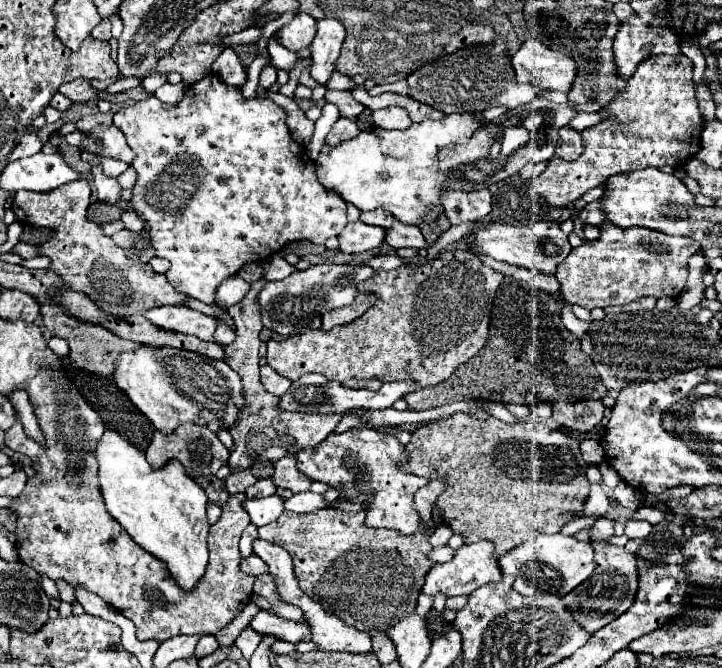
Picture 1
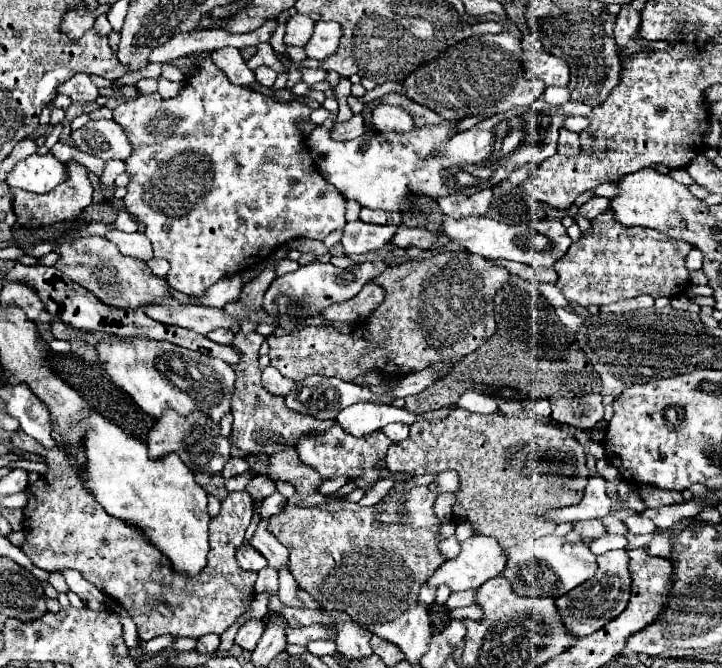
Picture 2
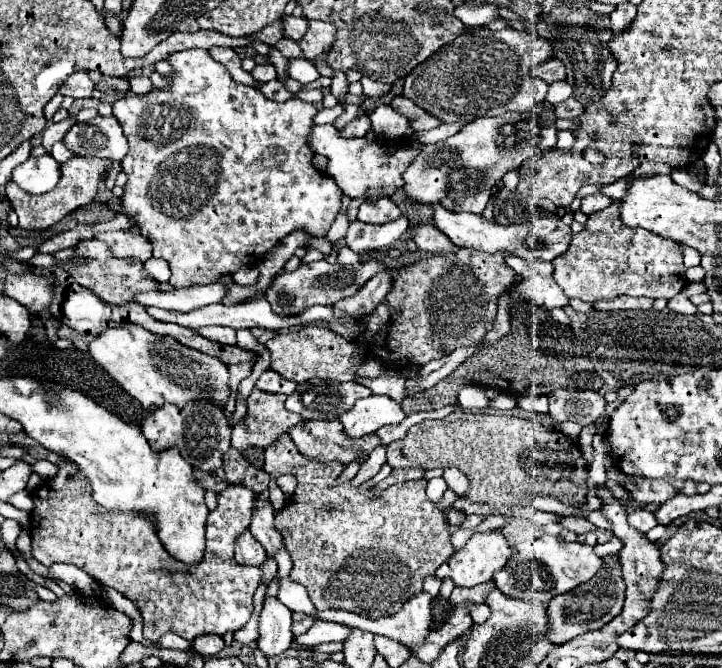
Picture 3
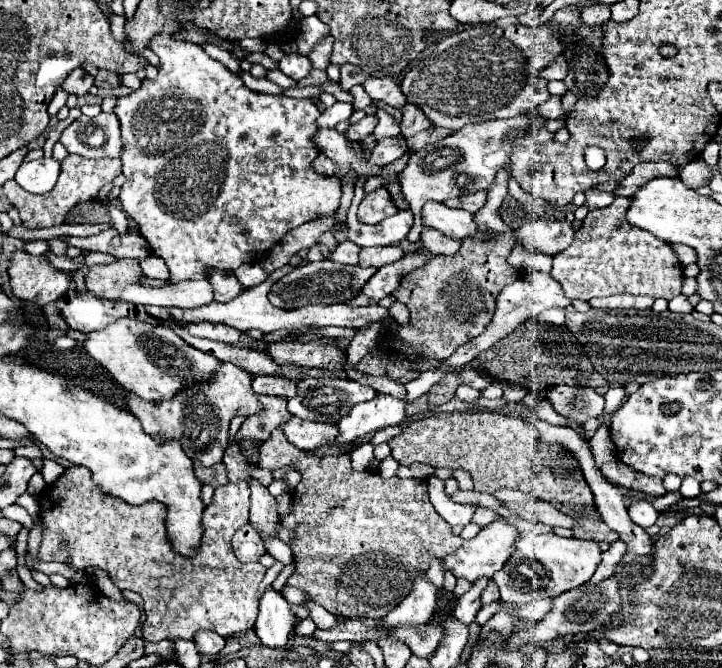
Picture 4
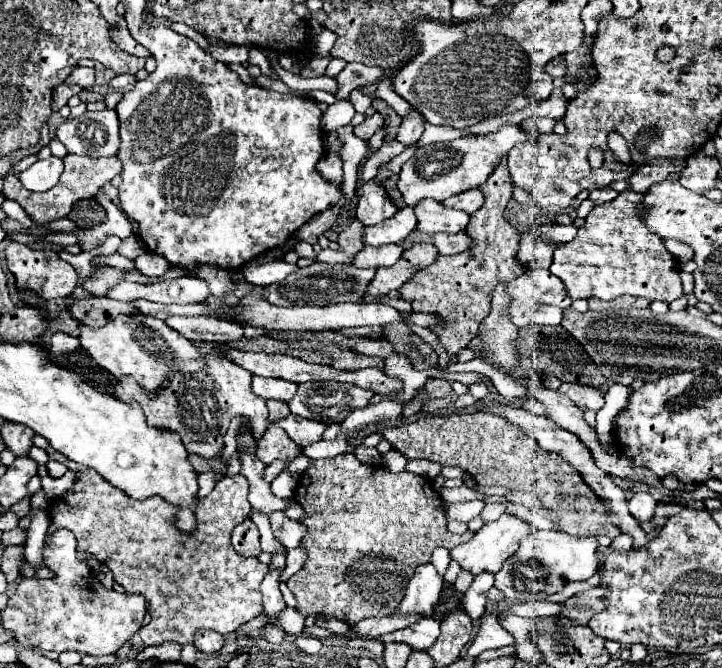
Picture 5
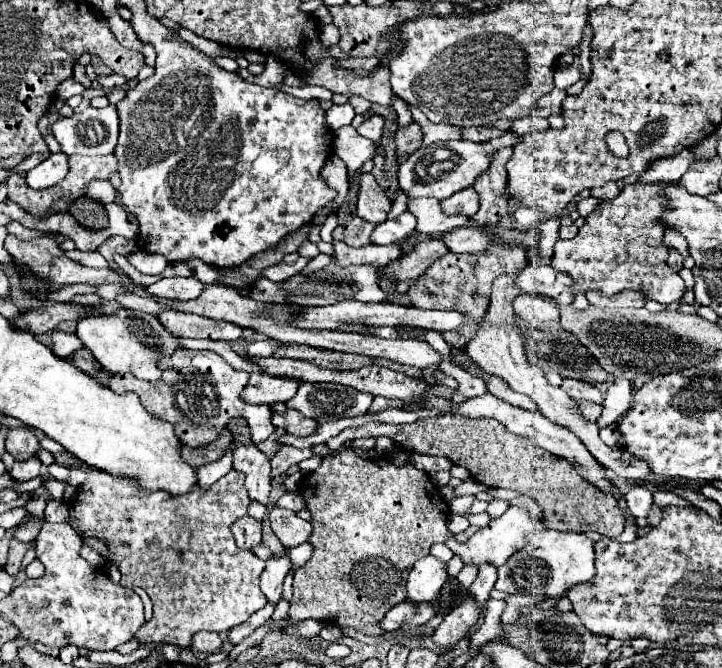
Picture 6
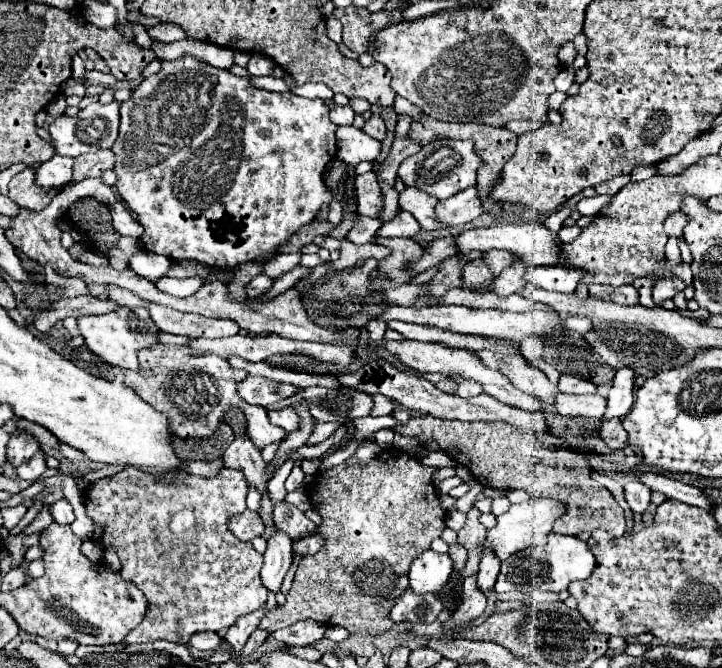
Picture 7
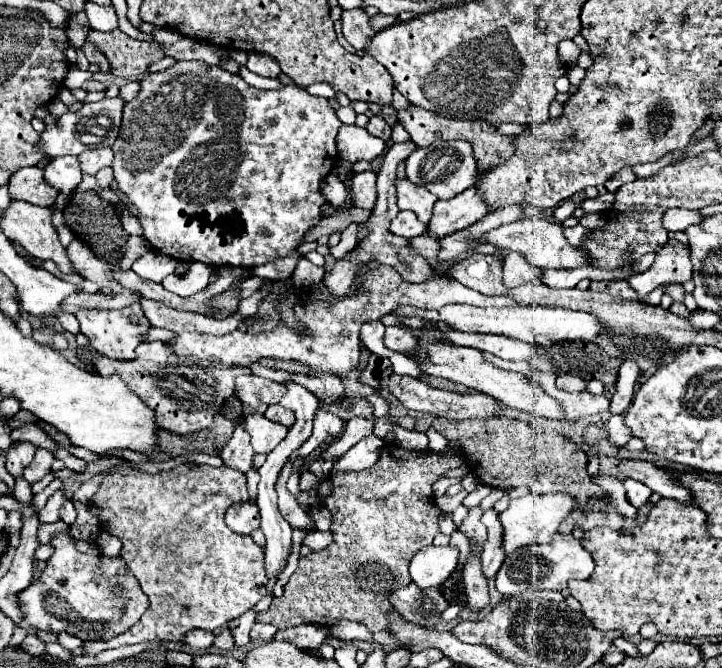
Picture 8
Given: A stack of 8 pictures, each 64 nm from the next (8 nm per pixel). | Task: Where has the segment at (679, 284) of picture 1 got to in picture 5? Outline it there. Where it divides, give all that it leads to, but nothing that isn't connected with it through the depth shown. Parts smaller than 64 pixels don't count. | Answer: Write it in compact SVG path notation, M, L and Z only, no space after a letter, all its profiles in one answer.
M624 190L616 200L594 206L578 228L576 238L554 250L550 272L562 280L572 300L590 296L612 300L622 294L632 294L672 302L684 294L678 264L666 250L662 238L652 234L638 218L632 218L632 214L638 214L638 198L642 198L642 194Z

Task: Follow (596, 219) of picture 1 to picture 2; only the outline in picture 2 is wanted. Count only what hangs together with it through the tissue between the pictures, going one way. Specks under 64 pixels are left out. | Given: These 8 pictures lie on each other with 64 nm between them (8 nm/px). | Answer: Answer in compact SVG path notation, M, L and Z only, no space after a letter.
M592 196L584 206L580 206L578 208L578 214L582 216L582 218L586 218L586 220L596 220L596 216L598 214L602 214L602 212L606 212L608 210L608 206L610 206L610 200L608 198L600 198L600 196Z

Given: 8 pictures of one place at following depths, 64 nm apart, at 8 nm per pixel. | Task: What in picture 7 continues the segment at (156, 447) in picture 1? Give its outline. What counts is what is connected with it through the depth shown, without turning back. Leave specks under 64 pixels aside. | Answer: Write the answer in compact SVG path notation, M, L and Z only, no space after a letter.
M160 344L150 350L142 350L140 354L140 366L152 370L152 376L142 376L132 370L122 368L108 368L108 374L112 378L120 378L122 384L132 388L144 402L148 402L154 410L166 414L170 422L170 430L182 438L182 440L198 440L198 438L210 438L218 424L224 418L224 412L230 408L240 408L247 420L247 431L254 446L260 450L266 448L272 442L278 442L286 436L286 432L268 420L268 412L262 406L248 406L236 390L236 384L242 382L248 374L244 370L236 370L218 354L212 352L196 352L186 346L170 346Z

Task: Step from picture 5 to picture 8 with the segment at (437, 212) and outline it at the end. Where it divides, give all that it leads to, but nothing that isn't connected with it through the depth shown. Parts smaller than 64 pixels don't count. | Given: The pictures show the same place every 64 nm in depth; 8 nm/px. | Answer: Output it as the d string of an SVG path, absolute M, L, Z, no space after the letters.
M406 178L396 180L396 188L398 188L398 208L414 212L418 216L418 220L428 226L430 218L432 218L432 206L436 202L434 194L430 194L422 186L414 186Z

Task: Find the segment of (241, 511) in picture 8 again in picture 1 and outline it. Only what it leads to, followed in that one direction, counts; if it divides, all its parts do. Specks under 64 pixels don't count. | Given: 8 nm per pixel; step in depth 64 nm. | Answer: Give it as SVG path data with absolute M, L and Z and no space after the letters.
M252 554L252 556L246 558L246 560L242 560L240 568L242 568L244 574L250 574L250 576L262 576L262 574L268 572L268 570L266 570L266 562L262 562L256 554Z

